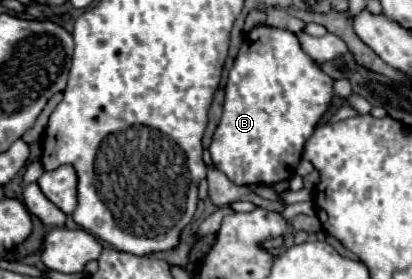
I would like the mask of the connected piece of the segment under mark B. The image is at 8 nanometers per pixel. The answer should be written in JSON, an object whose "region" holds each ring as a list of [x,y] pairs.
{"region":[[[258,25],[254,27],[234,59],[226,83],[224,113],[220,125],[214,131],[210,143],[210,155],[216,169],[220,169],[234,185],[274,185],[288,181],[302,157],[306,141],[312,137],[318,121],[328,111],[330,99],[334,95],[334,79],[328,77],[300,47],[298,37],[292,31]]]}

